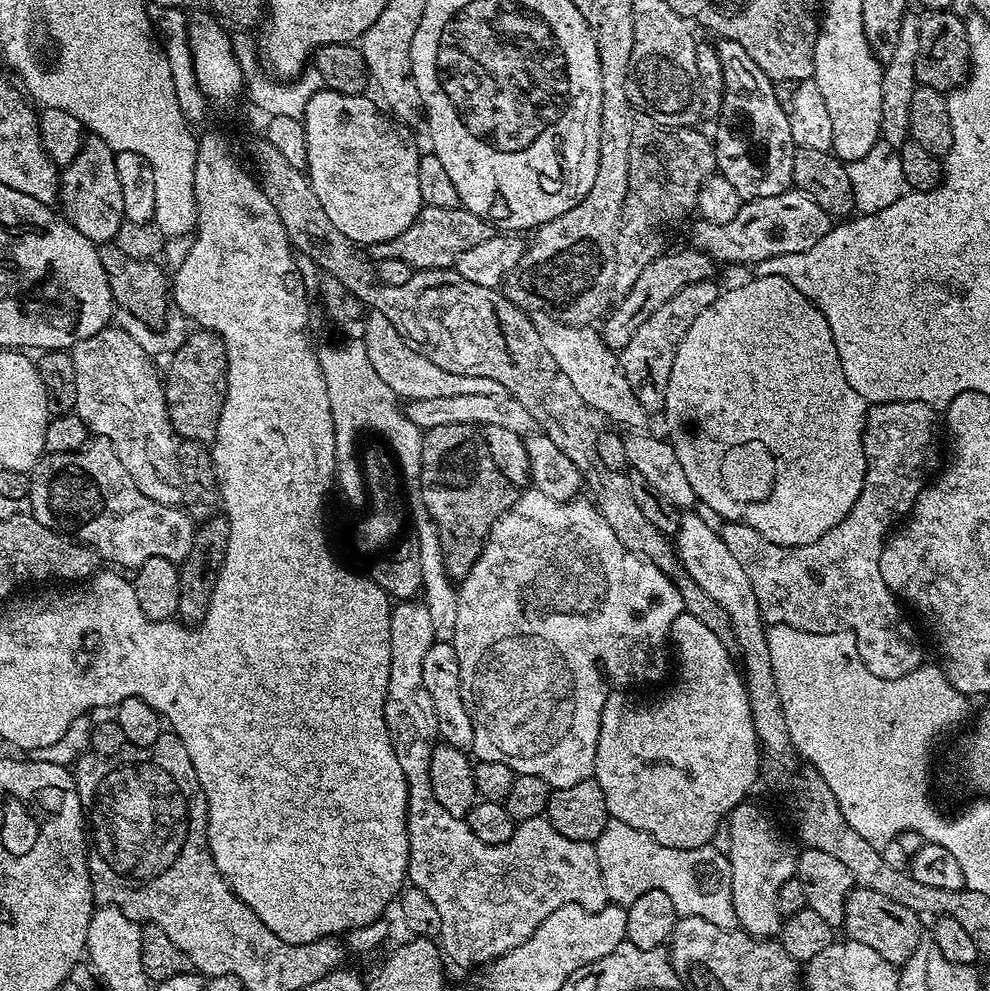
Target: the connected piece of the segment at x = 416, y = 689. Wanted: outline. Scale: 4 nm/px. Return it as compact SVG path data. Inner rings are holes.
M410 599L397 603L393 607L390 614L390 682L388 683L386 702L384 703L383 729L388 737L389 744L394 750L394 758L398 758L398 766L402 766L402 774L406 774L406 786L408 787L408 880L411 887L422 890L426 894L426 898L430 898L430 902L434 902L439 916L442 917L442 930L438 937L438 944L442 949L443 955L449 961L452 959L454 963L461 964L464 968L472 968L475 964L487 966L502 954L514 950L514 946L522 946L522 942L526 942L526 938L530 938L530 934L534 934L534 930L538 930L538 926L542 926L542 922L546 922L546 918L550 918L550 914L554 914L554 910L558 910L558 906L577 904L586 910L597 912L605 908L610 901L606 894L606 882L602 882L602 870L598 866L595 843L587 840L566 838L566 834L558 834L558 830L554 830L554 826L550 826L548 819L544 816L539 816L538 818L519 821L514 834L510 838L510 842L499 844L498 846L490 846L486 842L478 842L478 838L474 838L467 819L448 813L439 804L438 798L434 798L434 786L430 784L430 758L432 757L432 749L438 743L440 731L438 730L438 717L434 714L434 701L426 691L426 685L422 683L422 662L426 659L426 650L430 650L430 646L435 643L437 641L433 623L430 622L430 610L424 602Z

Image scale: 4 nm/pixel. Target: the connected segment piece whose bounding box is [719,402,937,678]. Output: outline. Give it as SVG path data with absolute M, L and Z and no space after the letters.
M890 402L869 407L864 423L866 478L858 494L858 502L854 502L854 506L850 506L850 514L846 514L846 518L834 526L834 530L826 530L818 542L787 548L770 542L758 534L758 530L745 524L728 522L719 529L722 542L726 542L730 554L738 558L742 570L746 570L746 578L750 578L750 586L754 586L754 598L758 598L765 625L785 624L799 632L847 630L854 634L860 661L868 667L870 674L878 678L898 678L925 663L924 648L916 637L915 626L904 617L905 609L901 601L886 586L886 582L882 582L880 552L884 549L886 537L894 528L892 511L895 508L911 510L921 490L937 471L936 444L932 441L936 416L934 409L922 402Z

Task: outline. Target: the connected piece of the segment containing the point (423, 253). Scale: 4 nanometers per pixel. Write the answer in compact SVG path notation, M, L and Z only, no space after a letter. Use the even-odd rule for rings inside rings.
M421 207L420 213L394 238L386 242L367 245L366 252L373 261L379 262L386 258L398 258L398 262L406 262L412 269L445 268L451 269L470 246L478 246L494 235L491 224L487 224L478 214L470 214L464 207L430 208Z

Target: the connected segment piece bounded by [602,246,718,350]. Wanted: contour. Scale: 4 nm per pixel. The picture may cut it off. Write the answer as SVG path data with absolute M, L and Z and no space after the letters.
M685 246L681 252L669 250L654 258L654 262L650 262L650 266L646 266L646 270L638 274L638 282L630 285L623 293L624 297L617 304L615 301L611 311L603 317L602 335L606 346L613 350L624 348L626 342L634 338L634 330L638 330L638 326L642 326L642 322L646 322L646 318L650 318L650 314L654 314L654 310L662 306L662 302L670 302L670 298L674 298L674 294L678 294L682 286L690 286L690 282L713 279L717 275L716 268L718 269L717 261L691 246Z

